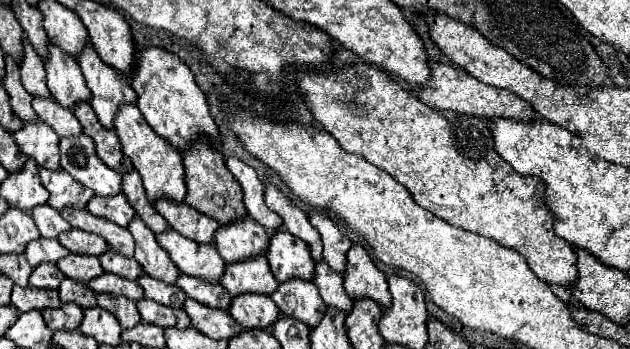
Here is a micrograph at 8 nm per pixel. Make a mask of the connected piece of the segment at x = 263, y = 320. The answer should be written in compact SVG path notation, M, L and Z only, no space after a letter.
M242 294L232 298L228 312L246 330L268 330L280 318L276 304L262 294Z

